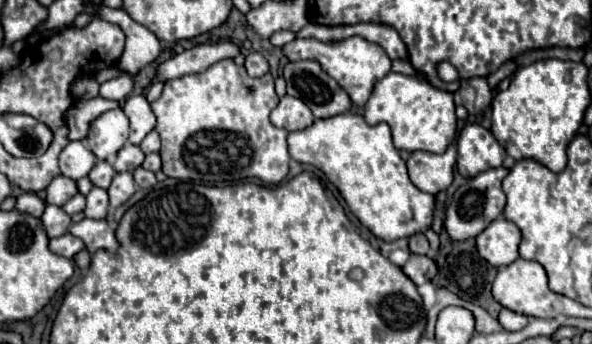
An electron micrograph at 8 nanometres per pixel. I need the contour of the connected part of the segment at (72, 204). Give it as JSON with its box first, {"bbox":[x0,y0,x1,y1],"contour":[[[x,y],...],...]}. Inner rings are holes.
{"bbox":[63,193,85,215],"contour":[[[77,193],[75,197],[71,197],[71,199],[63,205],[63,211],[65,211],[67,215],[73,215],[73,213],[83,211],[83,209],[85,209],[85,195],[81,195],[81,193]]]}

